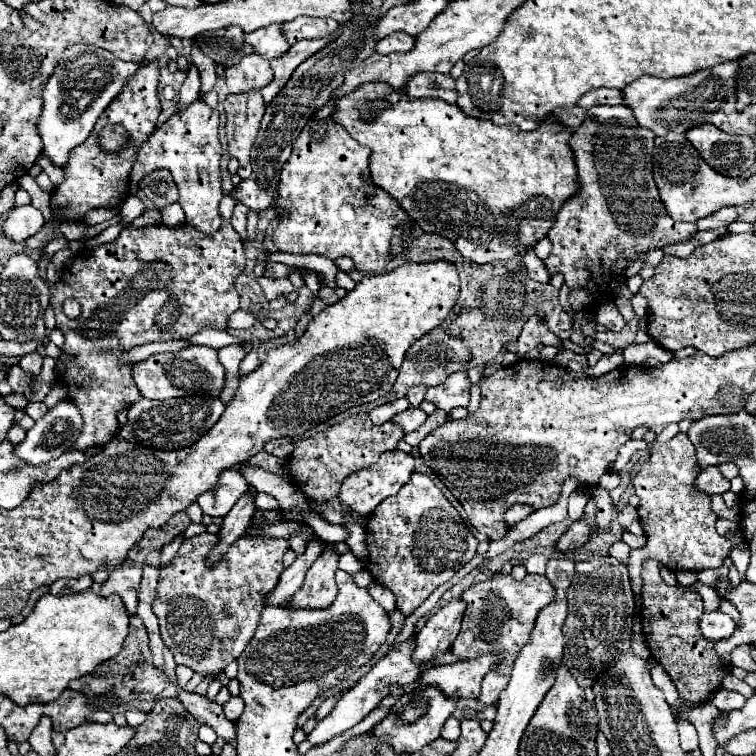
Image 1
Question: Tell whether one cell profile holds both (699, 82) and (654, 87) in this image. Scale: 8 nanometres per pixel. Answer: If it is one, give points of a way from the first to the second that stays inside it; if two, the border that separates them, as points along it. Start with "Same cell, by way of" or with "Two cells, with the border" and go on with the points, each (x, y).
Same cell, by way of (675, 88)

